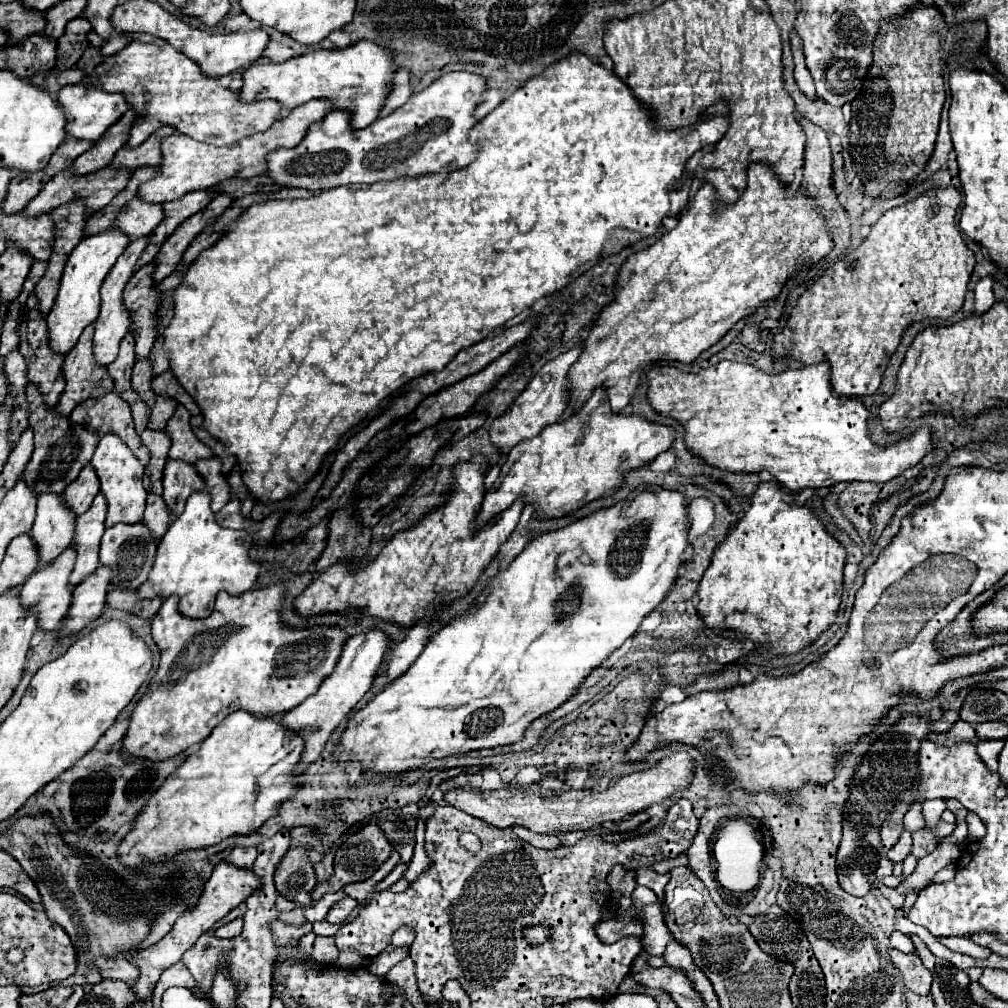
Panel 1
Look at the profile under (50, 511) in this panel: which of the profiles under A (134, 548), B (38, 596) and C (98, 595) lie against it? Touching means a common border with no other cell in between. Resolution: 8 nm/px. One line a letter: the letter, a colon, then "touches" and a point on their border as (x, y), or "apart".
A: apart
B: touches (57, 553)
C: apart

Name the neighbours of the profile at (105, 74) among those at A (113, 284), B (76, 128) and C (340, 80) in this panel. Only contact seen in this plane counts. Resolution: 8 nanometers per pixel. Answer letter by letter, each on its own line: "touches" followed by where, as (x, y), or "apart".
A: apart
B: touches (117, 91)
C: touches (259, 99)

